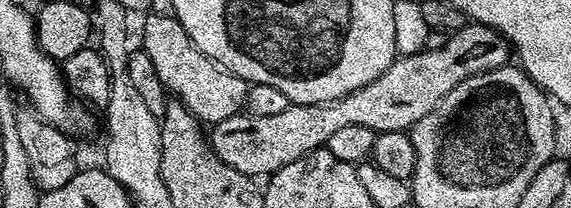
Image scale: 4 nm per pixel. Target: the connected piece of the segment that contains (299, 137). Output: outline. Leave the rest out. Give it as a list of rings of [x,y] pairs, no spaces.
[[[468,22],[449,35],[446,46],[400,56],[374,82],[338,100],[325,104],[289,103],[282,114],[237,114],[211,125],[210,143],[226,166],[234,166],[234,170],[253,178],[267,178],[315,148],[325,147],[328,139],[345,126],[370,126],[377,134],[411,130],[454,86],[466,82],[466,78],[505,67],[508,56],[510,60],[510,45],[501,32]]]

